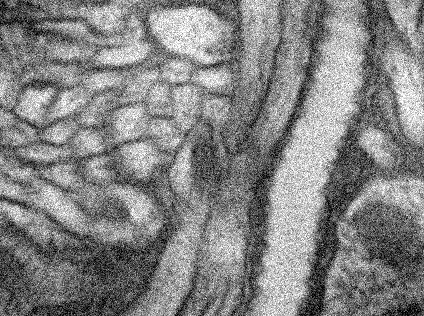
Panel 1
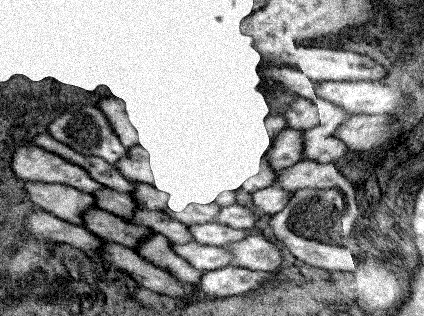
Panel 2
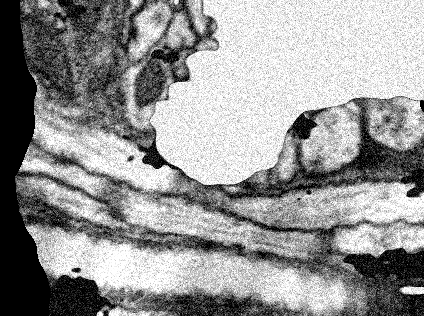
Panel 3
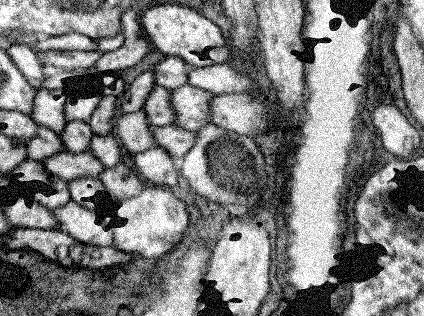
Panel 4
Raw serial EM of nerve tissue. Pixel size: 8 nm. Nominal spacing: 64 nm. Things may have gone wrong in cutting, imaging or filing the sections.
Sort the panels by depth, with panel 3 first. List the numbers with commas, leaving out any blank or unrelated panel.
3, 1, 4, 2

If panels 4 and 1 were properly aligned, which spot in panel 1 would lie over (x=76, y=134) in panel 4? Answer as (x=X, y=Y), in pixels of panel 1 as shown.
(x=65, y=131)

